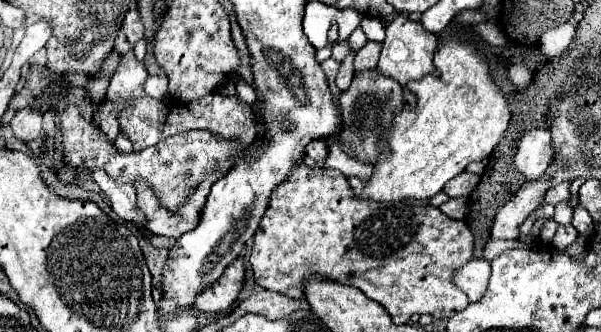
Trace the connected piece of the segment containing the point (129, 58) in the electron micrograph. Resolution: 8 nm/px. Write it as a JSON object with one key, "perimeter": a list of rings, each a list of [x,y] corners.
{"perimeter":[[[118,32],[114,50],[122,54],[122,62],[112,76],[106,98],[118,108],[120,132],[132,142],[134,152],[154,146],[154,144],[166,140],[168,136],[178,134],[180,130],[194,130],[194,128],[208,130],[216,138],[234,138],[240,148],[246,148],[246,144],[254,142],[254,138],[256,138],[254,108],[246,102],[240,102],[238,96],[212,92],[212,94],[208,94],[200,100],[194,100],[194,102],[182,102],[176,98],[154,100],[144,92],[144,82],[148,78],[148,72],[146,72],[144,64],[134,56],[134,50],[128,44],[124,32]]]}

